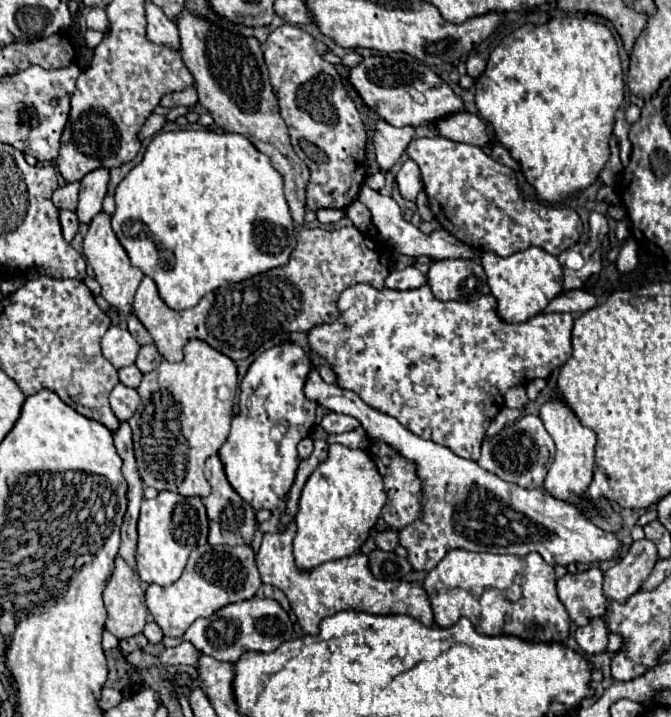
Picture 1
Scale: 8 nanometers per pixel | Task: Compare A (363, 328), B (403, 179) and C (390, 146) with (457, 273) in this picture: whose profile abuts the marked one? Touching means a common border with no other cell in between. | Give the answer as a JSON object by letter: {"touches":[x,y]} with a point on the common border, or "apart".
{"A":{"touches":[453,300]},"B":"apart","C":"apart"}

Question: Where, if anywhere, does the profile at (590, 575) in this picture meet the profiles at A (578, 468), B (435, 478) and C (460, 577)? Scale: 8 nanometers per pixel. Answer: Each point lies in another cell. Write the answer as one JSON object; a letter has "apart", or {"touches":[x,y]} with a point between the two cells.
{"A":"apart","B":{"touches":[589,564]},"C":{"touches":[561,601]}}

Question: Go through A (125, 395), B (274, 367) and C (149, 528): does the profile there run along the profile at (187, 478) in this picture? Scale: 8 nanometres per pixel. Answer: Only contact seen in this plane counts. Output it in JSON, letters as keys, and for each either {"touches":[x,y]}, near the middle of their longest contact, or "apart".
{"A":{"touches":[138,405]},"B":{"touches":[228,433]},"C":{"touches":[181,494]}}

